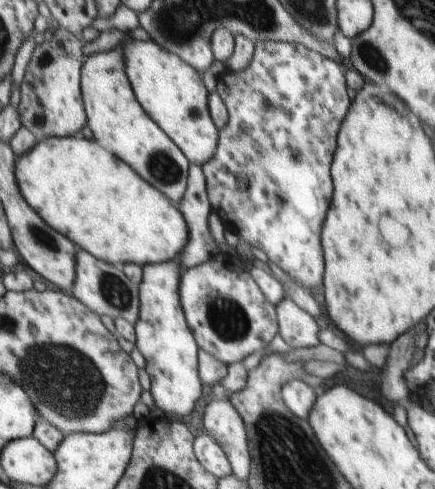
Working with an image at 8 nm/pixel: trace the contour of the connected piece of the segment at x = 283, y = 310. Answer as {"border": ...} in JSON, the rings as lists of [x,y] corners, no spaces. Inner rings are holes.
{"border":[[[289,295],[282,299],[277,306],[278,324],[281,324],[279,332],[292,348],[318,346],[318,332],[320,326],[316,319],[308,312],[304,312]]]}

